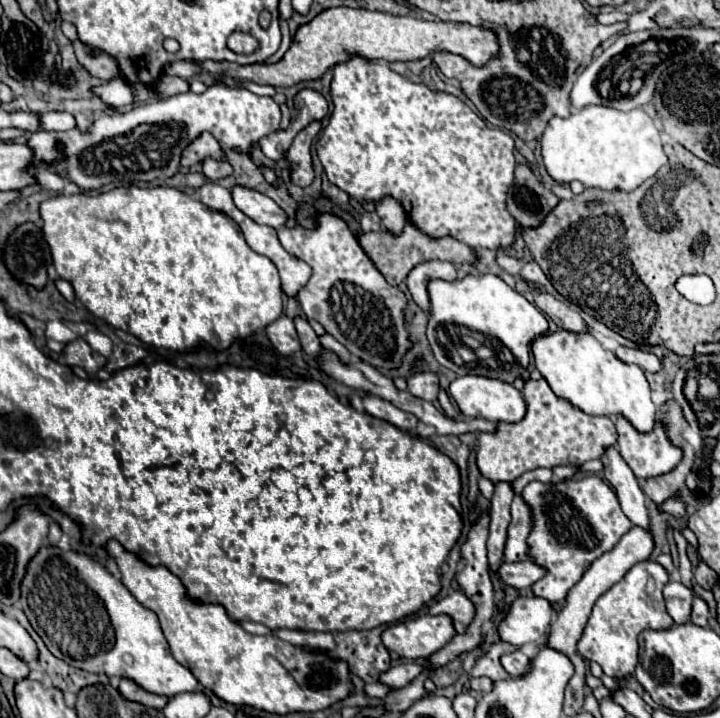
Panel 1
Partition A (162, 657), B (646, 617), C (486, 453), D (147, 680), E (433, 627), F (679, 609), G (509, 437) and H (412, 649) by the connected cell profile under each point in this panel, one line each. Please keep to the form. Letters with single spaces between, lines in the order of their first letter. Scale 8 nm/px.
A D
B
C G
E H
F

